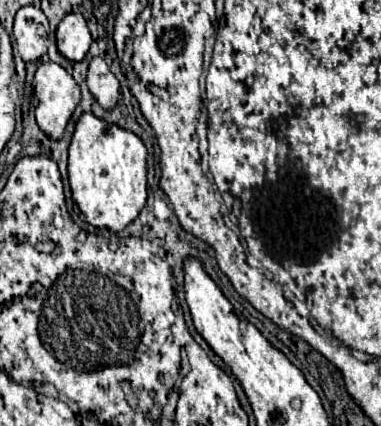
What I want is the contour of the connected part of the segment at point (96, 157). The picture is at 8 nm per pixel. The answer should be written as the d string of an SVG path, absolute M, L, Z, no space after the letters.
M84 113L80 117L72 135L70 149L68 149L68 175L70 175L72 199L80 207L82 219L88 225L118 233L138 217L138 213L146 205L146 155L148 153L142 139L134 135L132 131L100 121L92 113Z

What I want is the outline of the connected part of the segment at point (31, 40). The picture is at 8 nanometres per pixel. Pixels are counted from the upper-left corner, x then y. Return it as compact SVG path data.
M22 7L16 13L14 37L20 57L28 61L38 61L48 49L48 19L36 7Z

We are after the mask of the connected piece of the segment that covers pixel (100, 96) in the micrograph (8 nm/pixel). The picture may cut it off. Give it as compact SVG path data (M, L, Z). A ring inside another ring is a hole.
M94 57L90 61L88 67L88 75L86 75L86 85L90 89L90 93L94 95L96 103L104 109L104 111L112 111L120 97L120 83L118 79L112 75L110 67L106 65L106 61L102 57Z

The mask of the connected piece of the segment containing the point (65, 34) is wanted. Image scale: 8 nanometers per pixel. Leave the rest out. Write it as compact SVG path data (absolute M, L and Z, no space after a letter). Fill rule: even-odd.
M80 13L66 15L56 31L58 51L68 61L82 61L90 49L90 31L86 25L86 19Z

